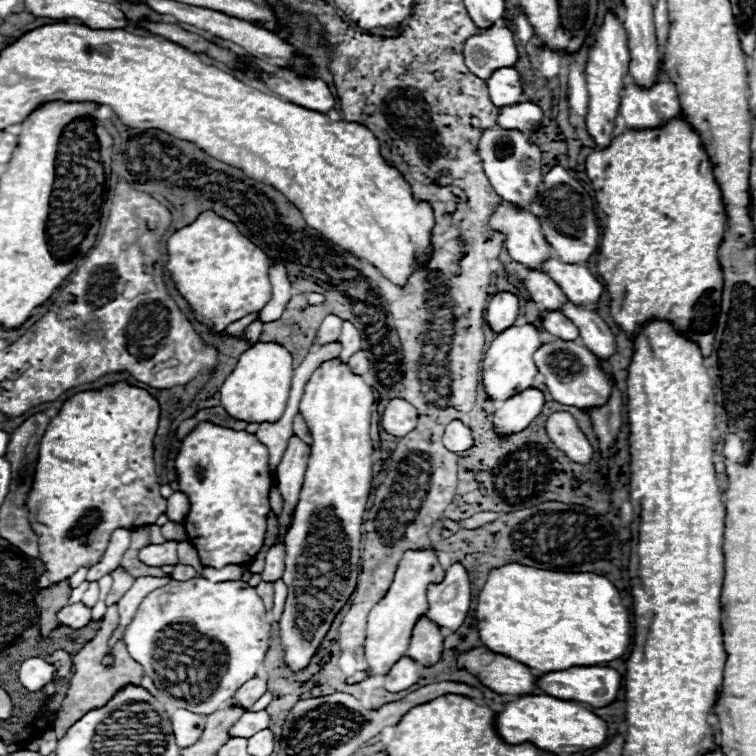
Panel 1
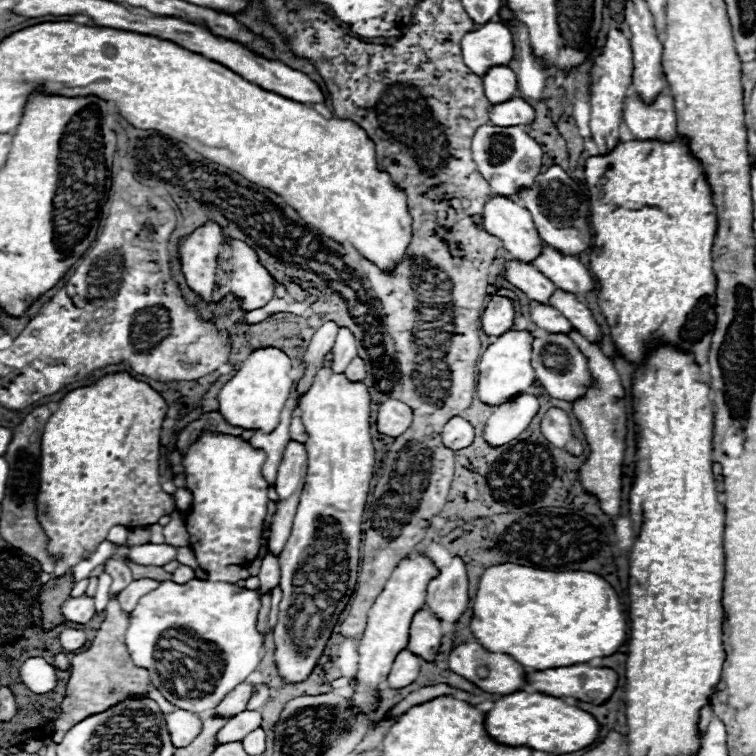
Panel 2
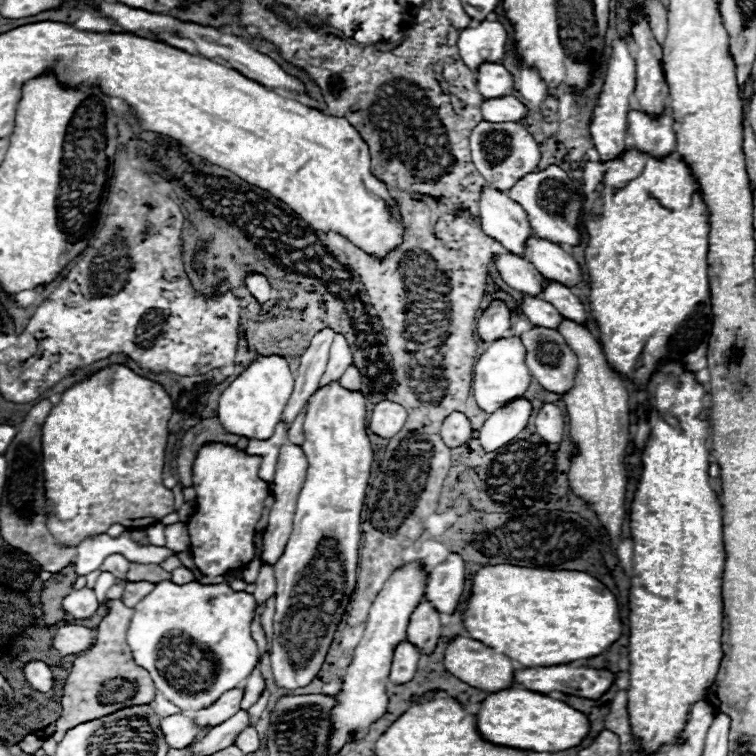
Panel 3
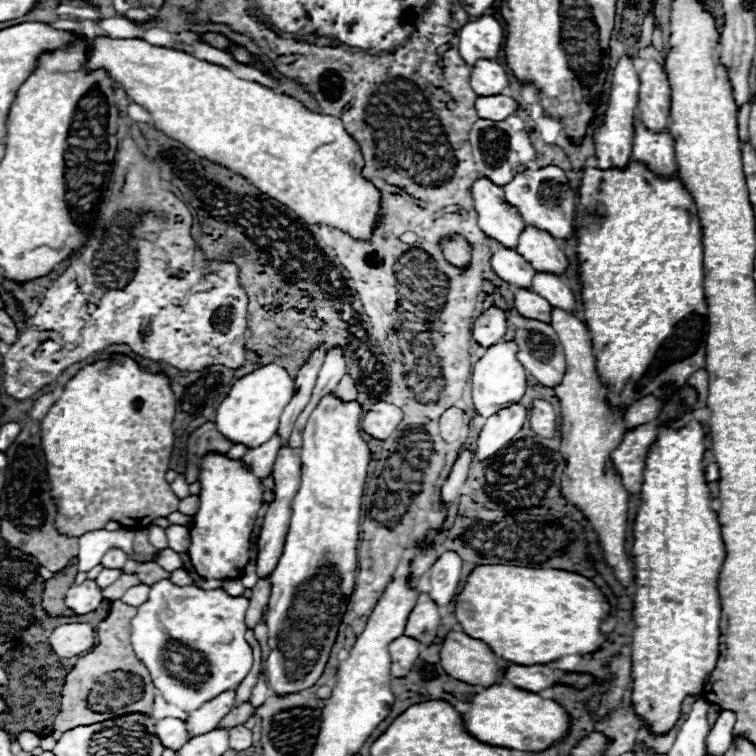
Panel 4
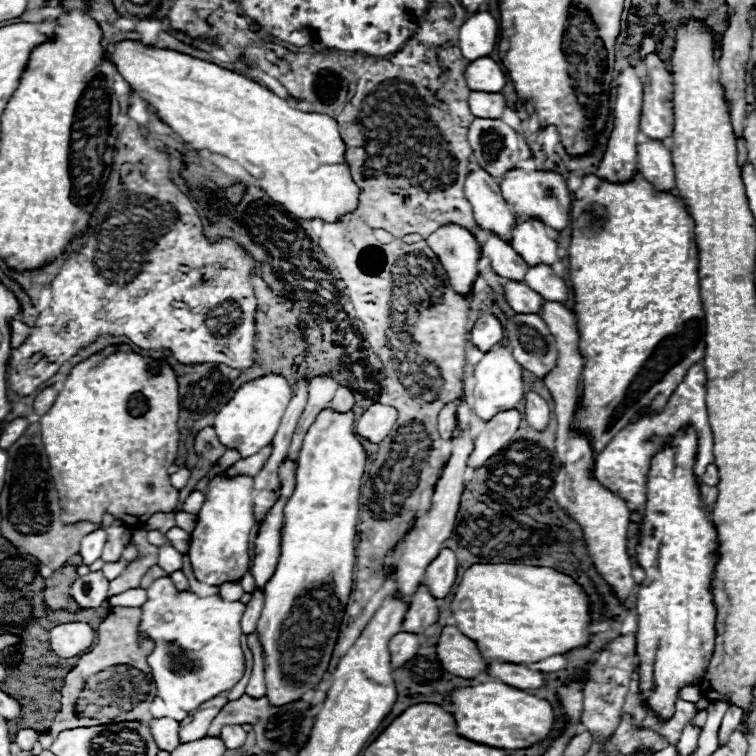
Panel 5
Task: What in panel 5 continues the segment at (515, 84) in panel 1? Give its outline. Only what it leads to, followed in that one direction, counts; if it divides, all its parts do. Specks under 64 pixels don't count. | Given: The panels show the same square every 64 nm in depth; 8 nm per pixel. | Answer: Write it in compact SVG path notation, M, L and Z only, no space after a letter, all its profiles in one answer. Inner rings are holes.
M482 56L468 64L466 82L476 92L500 92L506 86L506 74L490 56Z

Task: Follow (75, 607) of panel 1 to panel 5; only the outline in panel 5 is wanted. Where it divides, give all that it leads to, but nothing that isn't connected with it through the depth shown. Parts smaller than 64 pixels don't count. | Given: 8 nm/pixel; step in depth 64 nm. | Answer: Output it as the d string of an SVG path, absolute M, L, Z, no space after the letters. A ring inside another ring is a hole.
M90 572L72 584L70 596L82 610L96 608L108 598L108 580L102 576L102 572Z

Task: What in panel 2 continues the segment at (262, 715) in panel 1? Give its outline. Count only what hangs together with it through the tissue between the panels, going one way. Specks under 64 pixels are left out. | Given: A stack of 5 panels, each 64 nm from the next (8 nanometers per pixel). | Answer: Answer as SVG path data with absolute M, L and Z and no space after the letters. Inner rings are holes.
M244 710L236 714L220 732L218 732L218 744L228 744L230 740L242 740L242 736L250 734L252 730L260 728L262 714L258 710Z

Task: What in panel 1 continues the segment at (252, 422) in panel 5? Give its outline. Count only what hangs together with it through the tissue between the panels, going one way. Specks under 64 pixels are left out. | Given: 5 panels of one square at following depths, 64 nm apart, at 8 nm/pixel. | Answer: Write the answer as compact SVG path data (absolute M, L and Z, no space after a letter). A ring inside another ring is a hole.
M258 342L248 348L236 368L228 374L220 388L222 408L238 420L246 422L276 422L286 406L292 380L292 354L278 342Z

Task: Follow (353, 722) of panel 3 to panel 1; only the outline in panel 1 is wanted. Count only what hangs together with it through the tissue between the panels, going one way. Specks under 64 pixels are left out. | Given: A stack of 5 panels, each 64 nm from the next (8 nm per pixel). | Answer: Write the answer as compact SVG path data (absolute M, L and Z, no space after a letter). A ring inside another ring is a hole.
M432 548L404 552L404 556L398 564L398 570L394 574L394 582L392 582L390 590L368 614L364 656L370 666L368 672L372 676L386 674L392 668L392 664L396 664L408 652L414 624L418 622L420 616L424 616L428 612L428 598L426 598L428 586L440 584L444 580L444 574L446 574L446 570L438 562L436 552Z

